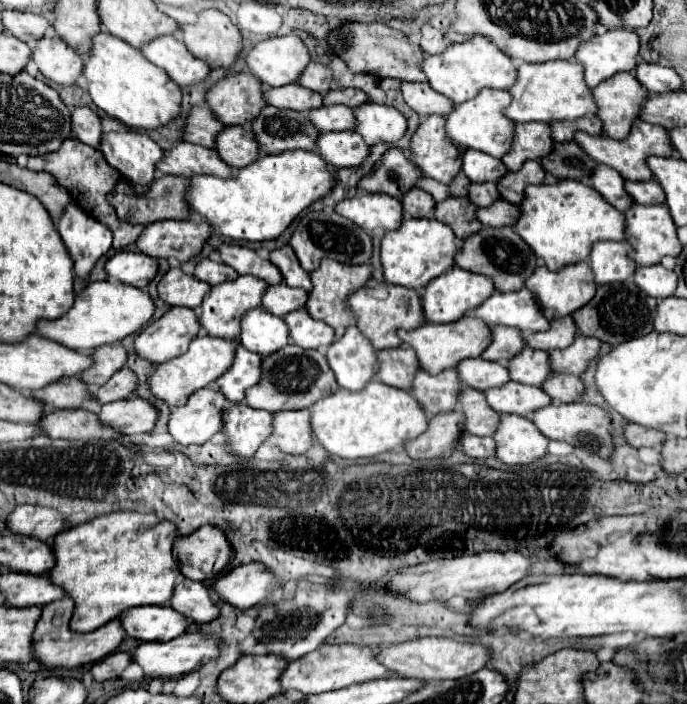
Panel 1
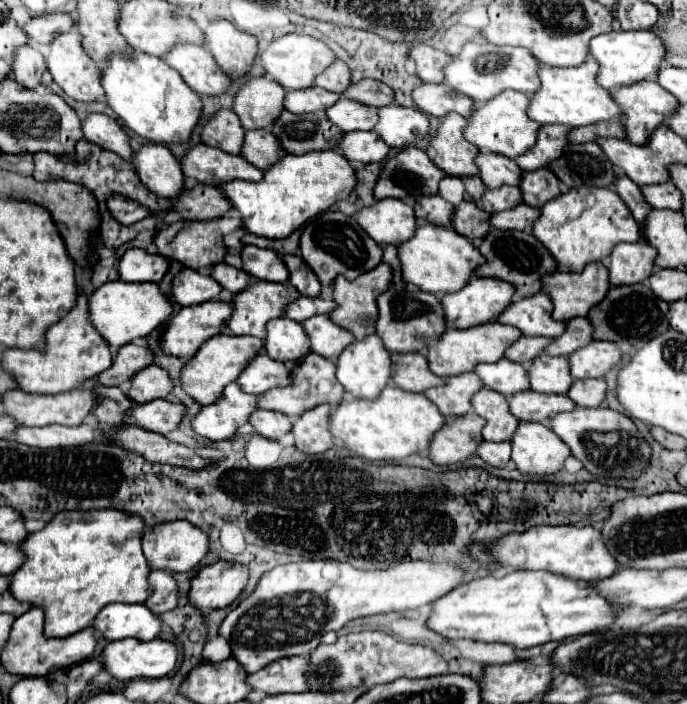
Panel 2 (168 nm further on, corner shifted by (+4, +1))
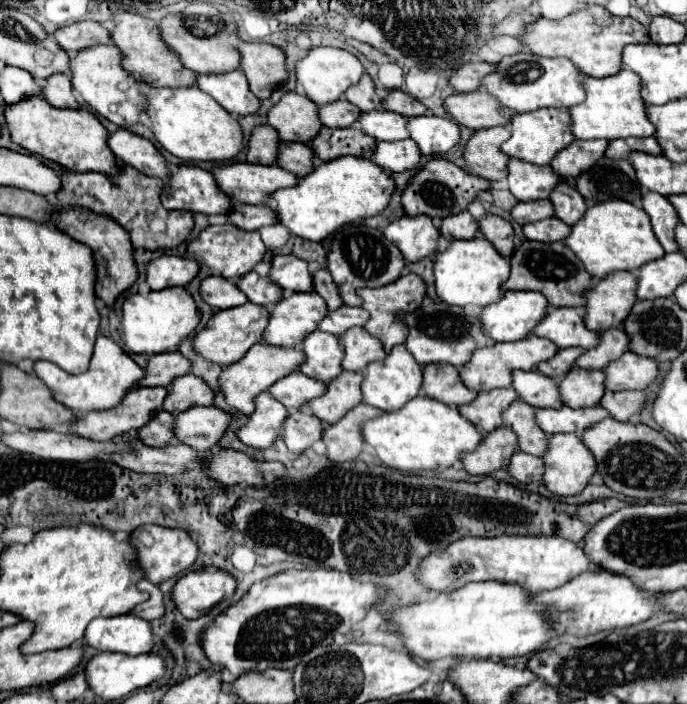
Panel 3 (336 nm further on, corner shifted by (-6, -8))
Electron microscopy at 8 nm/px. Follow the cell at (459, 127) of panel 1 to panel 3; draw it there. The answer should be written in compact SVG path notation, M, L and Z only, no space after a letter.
M538 109L538 111L526 111L526 113L516 113L512 115L510 121L510 139L504 141L500 145L500 151L506 153L508 157L516 157L528 163L536 163L536 165L548 165L550 159L562 149L568 147L574 141L574 135L568 129L570 125L570 117L566 113L566 109Z

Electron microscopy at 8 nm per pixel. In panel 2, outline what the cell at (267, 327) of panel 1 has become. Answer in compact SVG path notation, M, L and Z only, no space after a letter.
M276 318L268 324L266 354L272 360L298 362L300 358L306 358L310 352L310 338L298 322L290 318Z

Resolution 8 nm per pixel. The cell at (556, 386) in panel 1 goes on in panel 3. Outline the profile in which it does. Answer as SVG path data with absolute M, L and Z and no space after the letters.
M606 391L604 397L600 399L600 407L604 407L608 415L616 421L632 421L640 413L644 401L646 401L644 391L620 391L620 393Z

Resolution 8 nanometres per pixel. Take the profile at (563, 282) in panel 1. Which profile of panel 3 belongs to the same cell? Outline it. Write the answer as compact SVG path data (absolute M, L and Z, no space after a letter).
M614 271L594 287L582 291L586 299L584 323L590 331L618 327L636 301L636 277L630 271Z

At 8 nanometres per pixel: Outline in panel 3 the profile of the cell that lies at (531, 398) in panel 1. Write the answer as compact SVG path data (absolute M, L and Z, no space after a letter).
M584 407L584 409L536 409L536 423L544 433L580 433L586 427L602 421L608 415L602 407Z

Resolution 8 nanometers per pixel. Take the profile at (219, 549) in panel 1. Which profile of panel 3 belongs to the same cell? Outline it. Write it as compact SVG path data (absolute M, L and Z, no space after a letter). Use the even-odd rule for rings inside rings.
M146 525L146 527L140 527L138 531L134 531L130 535L130 539L132 539L132 545L136 545L140 551L140 565L146 571L146 579L156 583L156 585L188 571L198 557L198 543L184 529L168 529L168 527L160 527L160 525ZM142 533L148 533L152 537L152 545L144 545L140 541Z

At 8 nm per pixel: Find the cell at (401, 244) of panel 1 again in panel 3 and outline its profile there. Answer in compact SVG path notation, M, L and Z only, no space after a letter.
M476 237L472 241L456 241L452 239L444 251L436 251L434 261L436 273L436 295L448 305L490 305L502 297L500 285L510 275L510 263L494 251L494 247L484 239Z

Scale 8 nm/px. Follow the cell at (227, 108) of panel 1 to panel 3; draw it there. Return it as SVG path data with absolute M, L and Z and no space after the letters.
M288 91L270 107L268 125L276 129L280 141L308 143L322 127L318 121L318 107L304 95Z

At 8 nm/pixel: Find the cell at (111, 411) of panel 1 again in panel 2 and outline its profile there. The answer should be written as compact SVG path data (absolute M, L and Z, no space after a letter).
M154 400L148 404L138 404L132 412L128 412L128 416L134 418L134 424L144 430L168 434L184 420L186 406L182 402Z

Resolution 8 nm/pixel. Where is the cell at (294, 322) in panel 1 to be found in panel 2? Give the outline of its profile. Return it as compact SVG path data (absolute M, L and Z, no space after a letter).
M314 316L302 322L302 326L312 340L312 352L330 358L334 362L338 360L342 350L356 340L350 330L334 324L330 316Z

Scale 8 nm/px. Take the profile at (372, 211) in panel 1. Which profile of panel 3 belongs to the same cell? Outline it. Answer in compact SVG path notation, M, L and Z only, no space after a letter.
M416 215L416 217L400 217L392 221L384 235L390 243L394 243L406 261L414 263L428 255L432 255L438 247L438 229L434 227L432 219L428 215Z

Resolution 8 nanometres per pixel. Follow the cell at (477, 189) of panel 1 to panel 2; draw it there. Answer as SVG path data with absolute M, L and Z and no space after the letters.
M500 186L496 190L488 188L480 202L480 206L490 214L514 208L518 204L522 204L522 190L518 186Z

